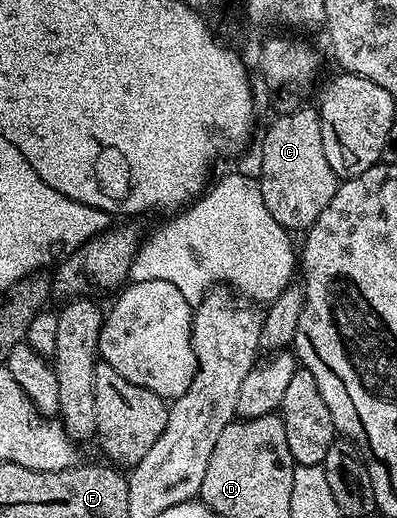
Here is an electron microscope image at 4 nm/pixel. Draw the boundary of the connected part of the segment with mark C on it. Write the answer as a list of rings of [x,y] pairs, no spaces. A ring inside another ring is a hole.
[[[316,106],[301,107],[298,111],[289,111],[281,115],[265,131],[265,140],[261,143],[261,175],[259,182],[263,189],[263,202],[267,204],[267,210],[279,225],[283,225],[290,233],[304,232],[327,209],[331,197],[335,197],[339,180],[335,169],[327,161],[323,153],[323,125],[321,113]]]

